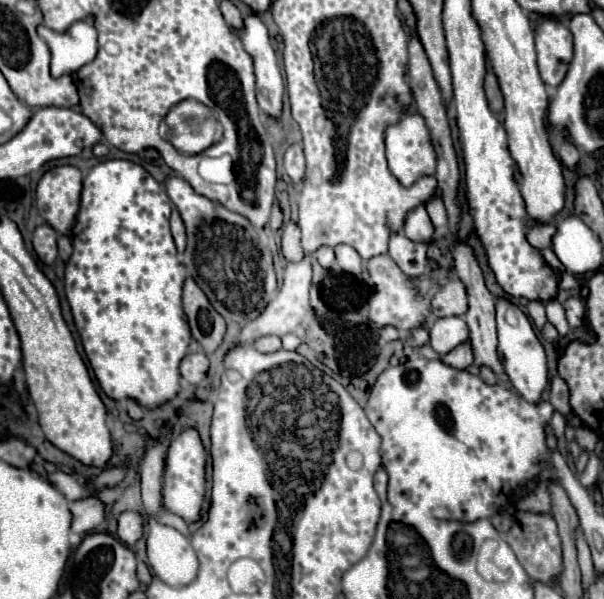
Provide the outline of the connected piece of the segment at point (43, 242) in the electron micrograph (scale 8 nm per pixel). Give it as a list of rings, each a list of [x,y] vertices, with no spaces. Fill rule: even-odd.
[[[49,224],[37,226],[35,234],[33,234],[33,248],[41,262],[53,264],[53,260],[57,256],[57,232]]]

